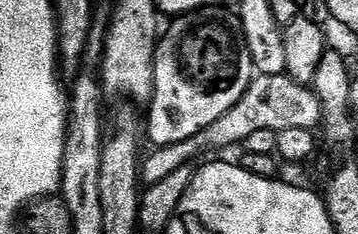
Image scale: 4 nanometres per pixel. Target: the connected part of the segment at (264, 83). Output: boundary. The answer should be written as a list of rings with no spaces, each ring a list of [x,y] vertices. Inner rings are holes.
[[[285,72],[281,74],[259,74],[251,79],[249,88],[221,120],[213,120],[209,128],[197,132],[189,140],[181,140],[181,144],[169,144],[168,146],[156,146],[150,152],[151,155],[144,157],[141,162],[141,182],[144,187],[158,184],[160,180],[165,180],[165,176],[170,176],[172,172],[177,172],[177,168],[182,166],[191,166],[194,158],[198,154],[207,154],[210,150],[227,150],[230,146],[238,147],[245,140],[245,136],[250,136],[253,132],[261,132],[264,128],[269,128],[274,134],[285,132],[285,128],[305,128],[306,130],[315,130],[322,123],[323,106],[319,103],[319,98],[311,86],[303,86],[300,82],[294,82]]]

